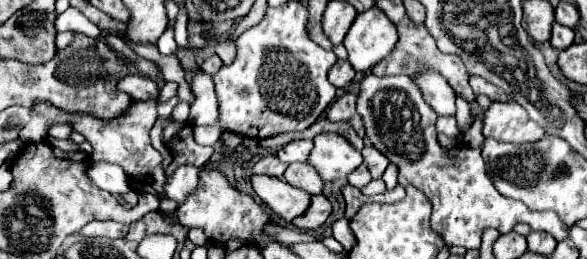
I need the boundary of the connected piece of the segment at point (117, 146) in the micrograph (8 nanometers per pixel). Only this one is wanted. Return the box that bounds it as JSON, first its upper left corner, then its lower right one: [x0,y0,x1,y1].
[70,101,166,199]

